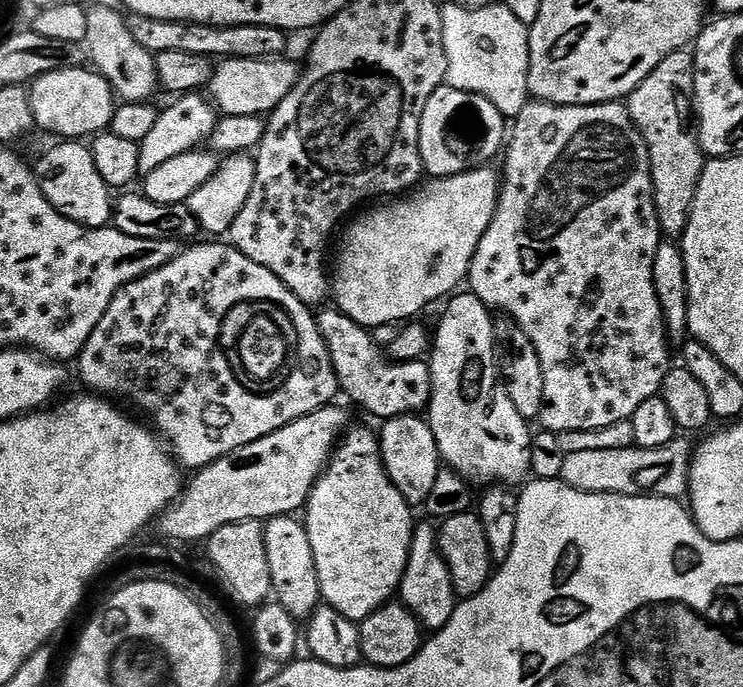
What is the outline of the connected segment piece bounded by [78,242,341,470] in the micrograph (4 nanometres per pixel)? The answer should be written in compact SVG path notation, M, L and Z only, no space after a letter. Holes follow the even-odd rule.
M196 242L191 246L185 247L174 259L170 262L166 262L166 266L162 266L153 272L148 272L142 278L138 278L134 282L130 282L122 290L118 290L118 294L110 302L110 306L106 310L102 322L98 322L98 326L94 326L94 334L90 334L86 346L78 357L80 376L84 379L85 386L88 387L85 389L91 390L93 393L105 398L115 398L117 401L129 400L134 407L141 408L141 410L152 419L153 425L151 424L151 427L166 441L167 447L170 449L171 455L174 457L177 465L184 470L187 470L187 468L192 468L191 470L205 468L208 464L214 463L224 455L229 455L247 446L248 443L258 442L258 438L266 438L266 434L274 434L274 430L282 430L282 426L286 426L298 418L306 418L306 414L310 414L314 410L329 407L329 405L335 401L332 399L334 399L335 396L339 397L341 395L340 383L334 374L334 364L330 358L330 352L326 346L326 342L322 338L322 332L318 330L318 324L316 322L317 313L313 311L309 305L301 302L301 300L285 286L282 282L282 278L278 278L278 274L270 274L270 270L266 270L266 266L258 266L258 262L246 258L246 254L242 254L238 249L233 248L231 243L200 243L201 242ZM251 300L265 300L271 304L278 305L282 310L286 310L290 322L294 322L294 330L296 331L296 358L292 365L292 370L288 373L286 382L281 388L277 388L275 392L269 392L267 394L251 392L243 388L241 384L238 384L234 378L234 374L230 370L230 362L227 356L225 356L224 351L220 348L220 323L223 322L226 318L226 314L234 306L245 304Z

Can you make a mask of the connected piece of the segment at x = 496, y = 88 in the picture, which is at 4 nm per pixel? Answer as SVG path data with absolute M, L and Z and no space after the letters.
M503 2L485 8L463 8L460 4L444 4L442 26L448 63L447 87L466 90L494 102L506 118L514 118L530 102L528 71L530 70L529 25L518 22Z

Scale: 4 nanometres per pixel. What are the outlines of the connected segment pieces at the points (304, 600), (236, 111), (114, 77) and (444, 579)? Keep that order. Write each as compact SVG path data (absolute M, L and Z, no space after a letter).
M275 516L263 525L266 563L270 566L270 582L275 603L286 610L297 622L307 622L314 610L321 607L318 570L314 570L314 549L310 546L310 534L306 534L303 519L291 516Z
M238 58L237 60L221 59L215 65L210 89L215 107L224 116L252 115L267 117L290 94L290 90L300 81L301 65L285 58Z
M89 7L83 47L86 49L87 59L88 56L92 59L91 67L106 78L113 93L123 103L148 102L158 92L156 58L146 50L146 46L134 42L134 34L130 34L125 13L120 12L115 12L112 8Z
M417 523L413 527L410 554L398 589L399 603L416 615L416 621L420 623L421 629L428 631L429 628L429 633L432 634L440 632L446 626L446 622L450 622L458 603L450 570L442 558L436 541L437 535L438 528L435 523L433 525Z

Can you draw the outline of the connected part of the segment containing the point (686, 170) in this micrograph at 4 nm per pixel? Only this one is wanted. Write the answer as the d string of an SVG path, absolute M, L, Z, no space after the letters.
M685 50L662 58L658 66L627 97L630 118L646 142L652 175L652 197L658 214L660 231L665 237L683 237L694 194L706 163L704 151L694 131L694 97L696 94L696 58Z

